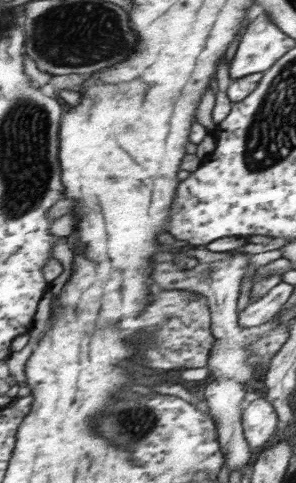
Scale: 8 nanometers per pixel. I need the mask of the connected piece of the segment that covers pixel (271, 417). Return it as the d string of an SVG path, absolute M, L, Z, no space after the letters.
M258 397L241 410L243 436L253 455L270 444L278 422L275 407L265 398Z

